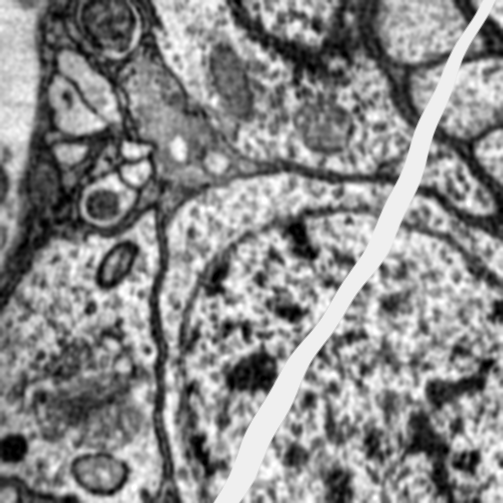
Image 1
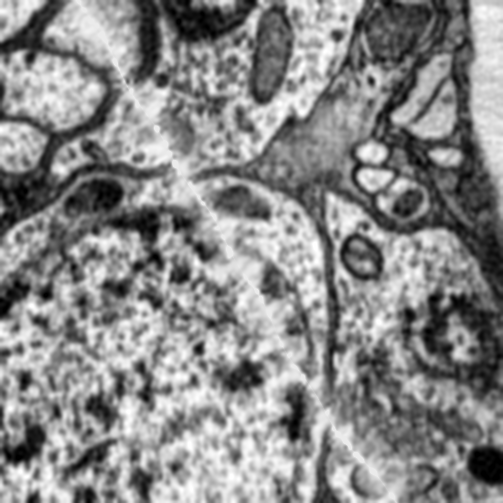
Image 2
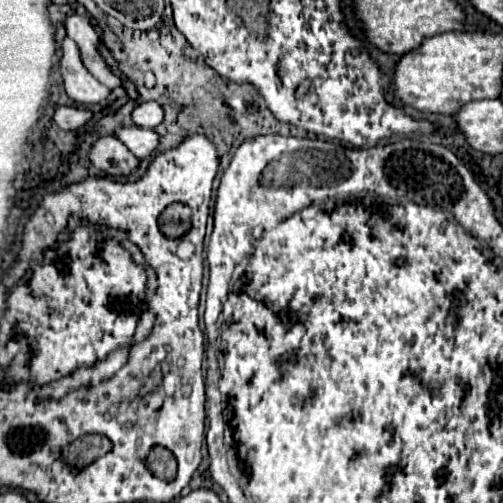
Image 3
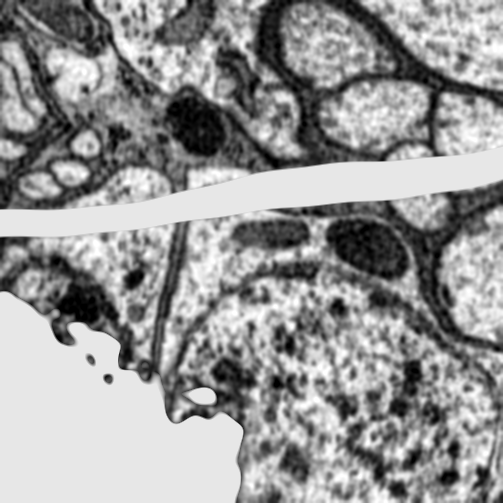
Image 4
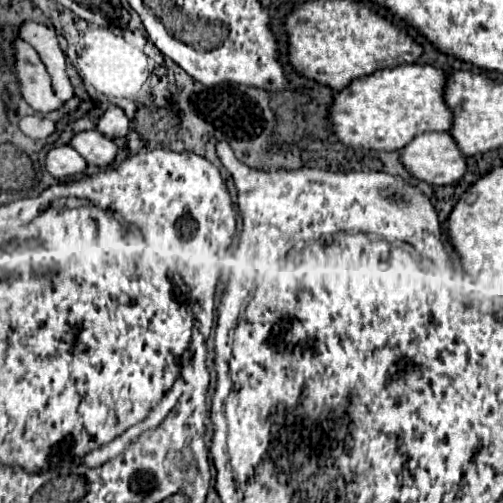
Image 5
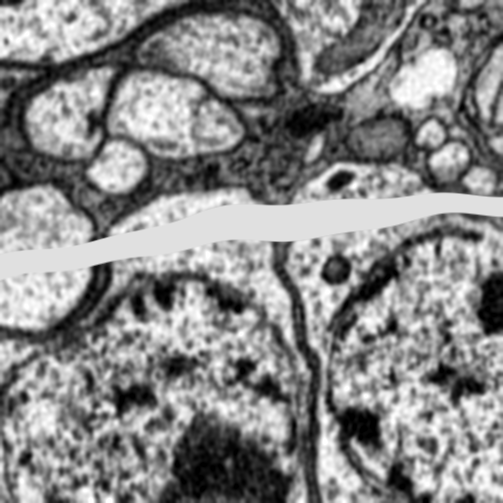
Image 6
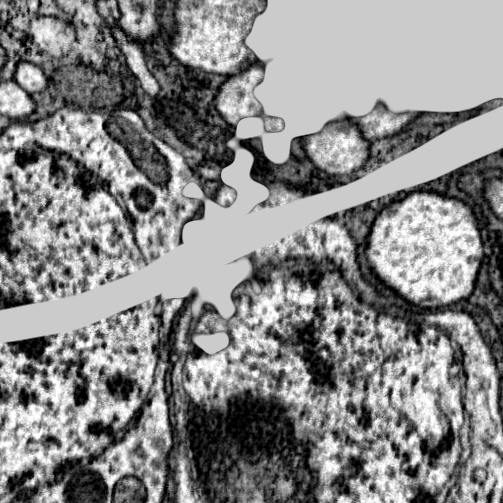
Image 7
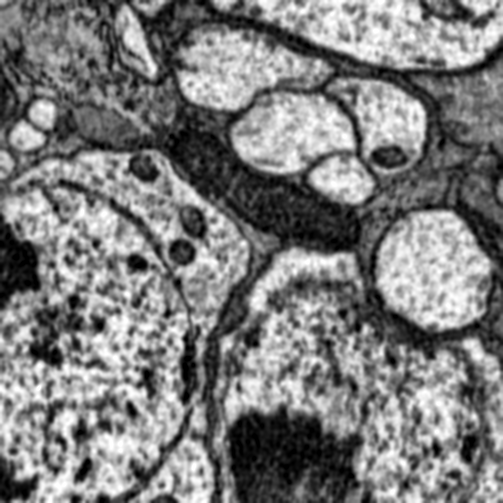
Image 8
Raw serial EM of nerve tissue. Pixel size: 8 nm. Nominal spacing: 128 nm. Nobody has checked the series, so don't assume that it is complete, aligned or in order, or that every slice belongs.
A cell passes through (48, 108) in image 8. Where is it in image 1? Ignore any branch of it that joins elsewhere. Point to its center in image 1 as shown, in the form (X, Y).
(132, 152)

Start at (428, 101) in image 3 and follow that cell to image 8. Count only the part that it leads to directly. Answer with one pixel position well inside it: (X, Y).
(285, 134)

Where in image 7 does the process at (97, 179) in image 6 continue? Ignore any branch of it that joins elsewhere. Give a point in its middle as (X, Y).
(336, 148)

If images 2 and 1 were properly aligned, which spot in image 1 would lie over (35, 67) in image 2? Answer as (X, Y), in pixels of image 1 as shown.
(468, 76)

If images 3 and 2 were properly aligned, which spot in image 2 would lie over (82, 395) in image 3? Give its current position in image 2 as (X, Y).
(450, 427)

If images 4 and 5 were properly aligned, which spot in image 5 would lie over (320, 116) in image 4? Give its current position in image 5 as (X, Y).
(363, 109)

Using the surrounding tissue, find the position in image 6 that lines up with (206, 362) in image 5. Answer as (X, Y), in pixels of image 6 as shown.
(328, 405)

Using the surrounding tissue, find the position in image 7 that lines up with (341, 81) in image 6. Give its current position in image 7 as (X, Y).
(144, 37)

